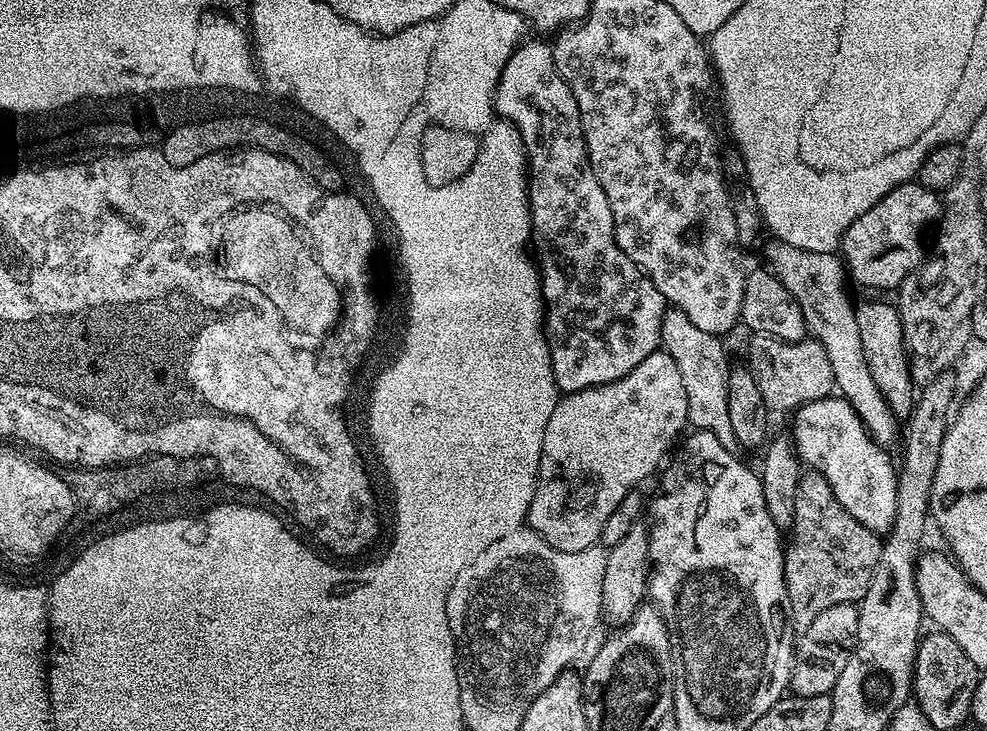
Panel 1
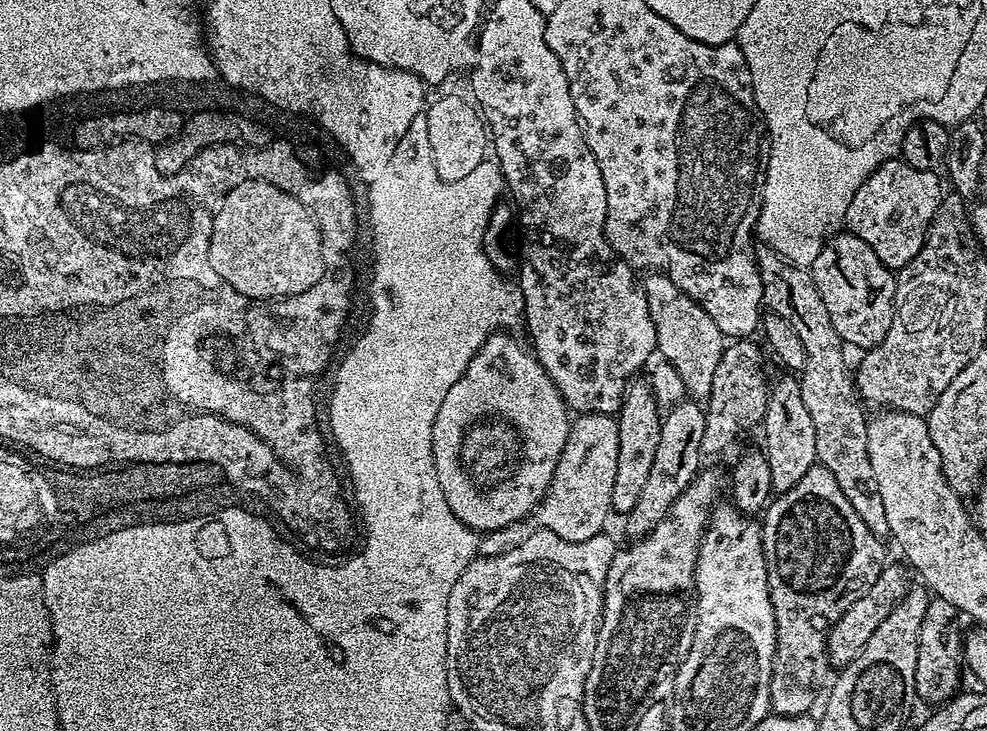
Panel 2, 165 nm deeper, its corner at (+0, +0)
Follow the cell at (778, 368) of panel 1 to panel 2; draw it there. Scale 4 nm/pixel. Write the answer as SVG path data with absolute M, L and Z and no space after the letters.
M736 338L725 347L722 358L718 362L718 370L714 370L714 386L710 386L710 394L706 401L704 429L702 430L701 457L716 456L724 452L747 428L752 428L763 421L770 395L770 384L764 381L764 356L752 338Z

